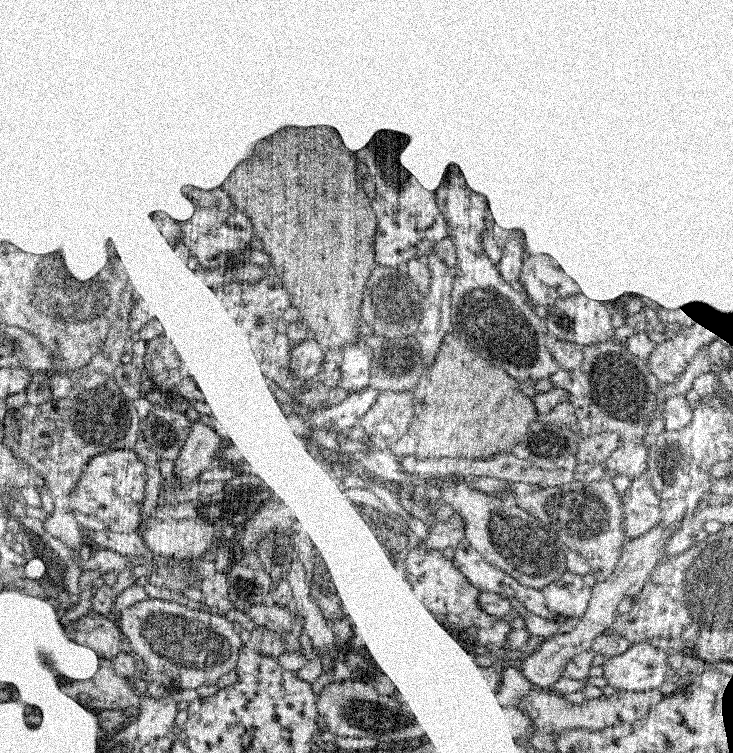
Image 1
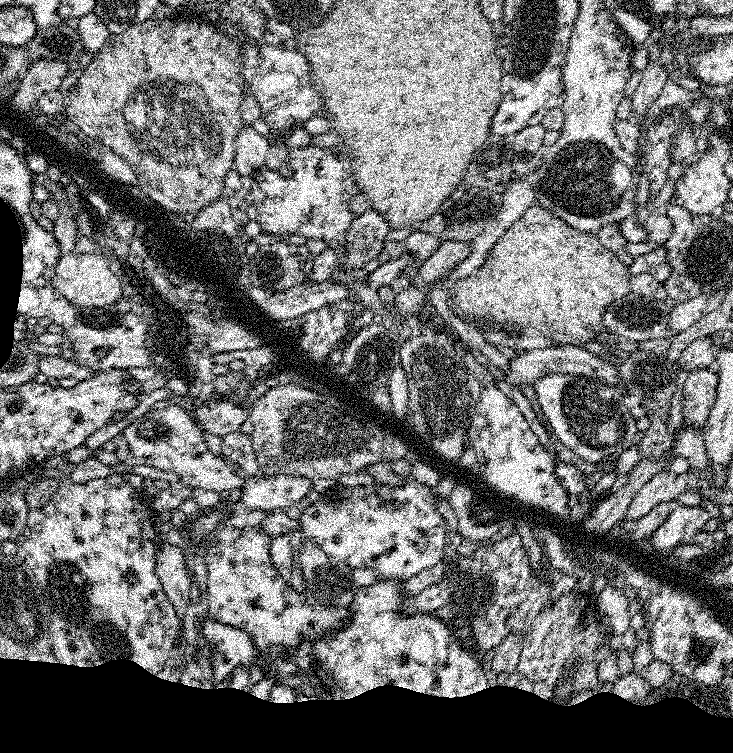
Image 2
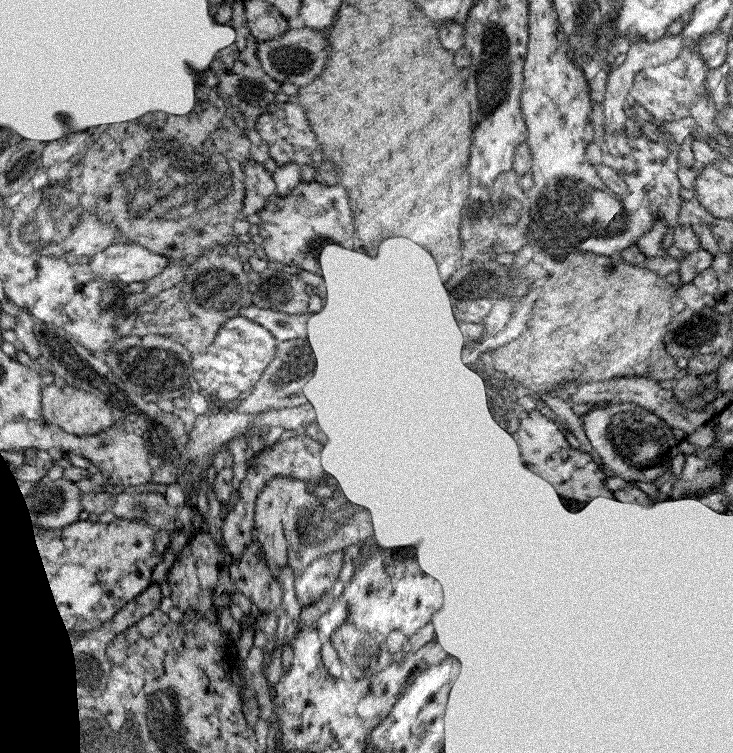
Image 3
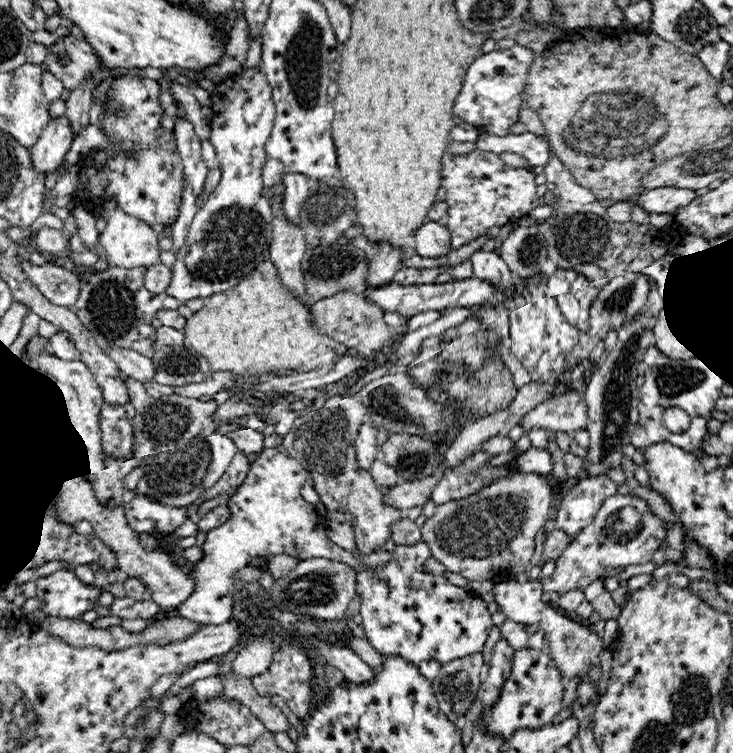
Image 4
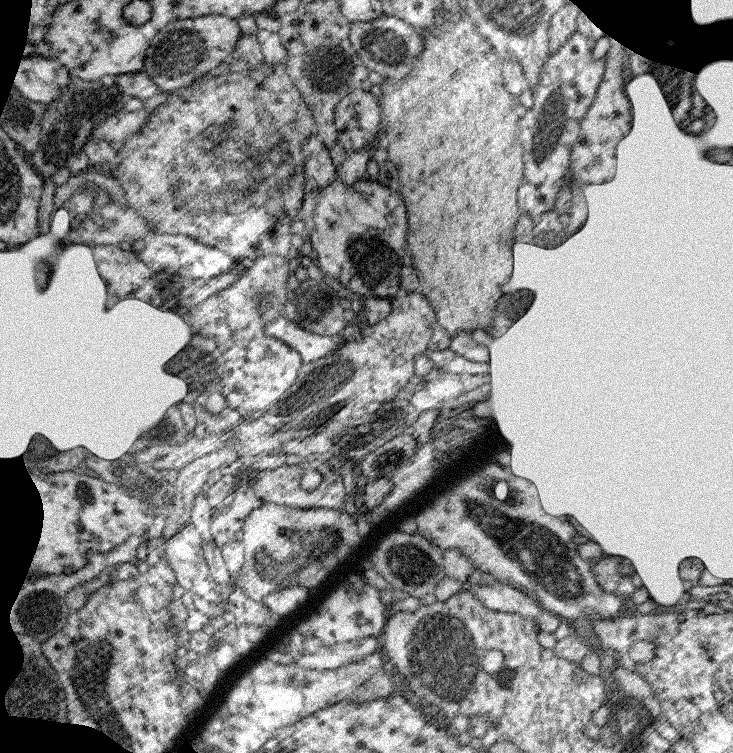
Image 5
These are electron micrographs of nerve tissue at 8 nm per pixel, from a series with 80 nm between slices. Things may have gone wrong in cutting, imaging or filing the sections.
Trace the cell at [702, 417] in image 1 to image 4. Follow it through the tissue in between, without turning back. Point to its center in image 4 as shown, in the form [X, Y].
[79, 398]

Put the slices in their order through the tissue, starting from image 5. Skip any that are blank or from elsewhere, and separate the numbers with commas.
5, 3, 2, 4, 1

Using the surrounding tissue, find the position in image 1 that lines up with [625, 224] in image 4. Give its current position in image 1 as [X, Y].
[53, 405]

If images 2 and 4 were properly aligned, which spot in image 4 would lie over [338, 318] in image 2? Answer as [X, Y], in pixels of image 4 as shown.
[471, 322]

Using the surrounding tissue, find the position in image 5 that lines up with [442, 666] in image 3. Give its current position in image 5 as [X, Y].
[368, 694]

